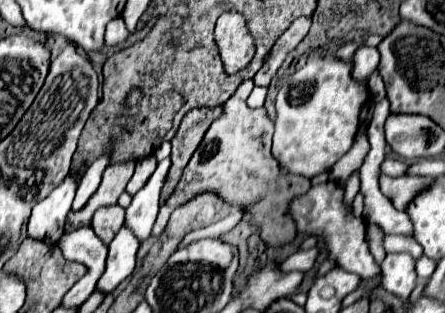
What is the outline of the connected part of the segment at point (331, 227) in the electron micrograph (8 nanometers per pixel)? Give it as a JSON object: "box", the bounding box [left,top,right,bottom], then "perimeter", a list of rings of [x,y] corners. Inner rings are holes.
{"box":[291,181,379,281],"perimeter":[[[327,181],[323,185],[311,187],[309,193],[301,195],[299,199],[293,201],[291,207],[291,217],[297,223],[297,231],[311,233],[317,237],[325,239],[325,245],[329,249],[329,257],[337,261],[339,267],[357,273],[363,281],[373,279],[379,275],[379,265],[375,263],[369,245],[365,241],[365,221],[355,219],[351,211],[345,209],[343,205],[343,187],[339,187],[333,181]]]}

